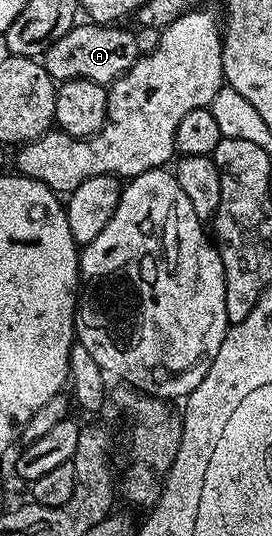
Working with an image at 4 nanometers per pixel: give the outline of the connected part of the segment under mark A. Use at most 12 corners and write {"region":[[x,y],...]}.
{"region":[[75,24],[43,56],[54,83],[108,87],[142,57],[132,29]]}

